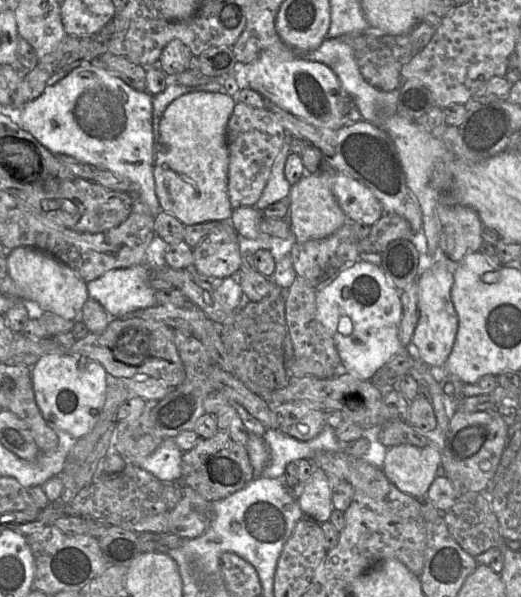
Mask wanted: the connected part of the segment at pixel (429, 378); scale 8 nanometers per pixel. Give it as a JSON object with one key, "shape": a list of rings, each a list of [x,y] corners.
{"shape":[[[416,358],[416,362],[409,373],[419,382],[425,382],[428,386],[437,426],[430,435],[429,444],[425,447],[401,444],[389,448],[382,471],[400,491],[417,498],[428,492],[430,485],[436,478],[436,471],[441,465],[450,420],[458,408],[456,404],[450,404],[449,397],[443,397],[443,391],[440,389],[439,383],[441,379],[449,372],[441,371],[440,369],[430,369]]]}

